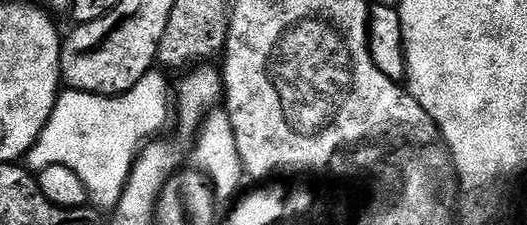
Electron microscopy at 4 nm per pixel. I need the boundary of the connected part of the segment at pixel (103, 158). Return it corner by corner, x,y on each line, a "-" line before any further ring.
152,70
132,86
123,96
97,96
87,92
66,90
54,103
54,112
50,121
44,126
40,138
30,148
28,153
29,167
41,170
52,166
68,166
84,182
89,199
94,200
93,207
117,209
120,198
124,194
124,186
128,182
134,162
138,159
140,149
166,124
166,119
172,116
172,88
166,85
166,80
161,76
161,71

